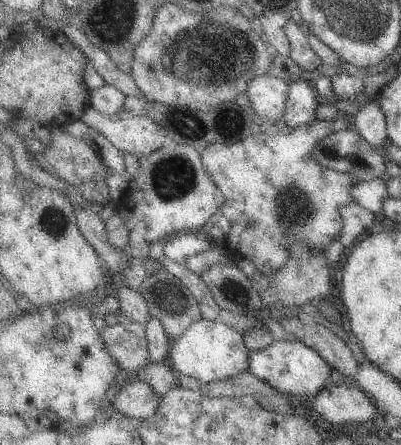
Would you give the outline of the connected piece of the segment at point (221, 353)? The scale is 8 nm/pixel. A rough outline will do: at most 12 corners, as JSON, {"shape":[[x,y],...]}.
{"shape":[[203,318],[173,344],[183,376],[219,383],[251,371],[247,339]]}

